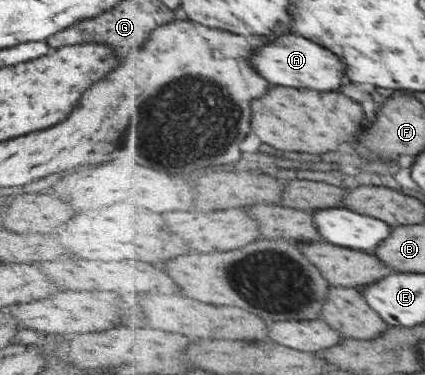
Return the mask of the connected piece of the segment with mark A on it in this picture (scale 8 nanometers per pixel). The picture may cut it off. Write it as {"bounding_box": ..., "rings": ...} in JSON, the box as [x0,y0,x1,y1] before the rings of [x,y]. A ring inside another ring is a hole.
{"bounding_box":[253,34,343,90],"rings":[[[283,34],[265,48],[257,48],[253,54],[253,68],[261,72],[271,84],[293,86],[293,88],[313,88],[313,90],[337,90],[343,86],[343,62],[327,48],[295,34]]]}

